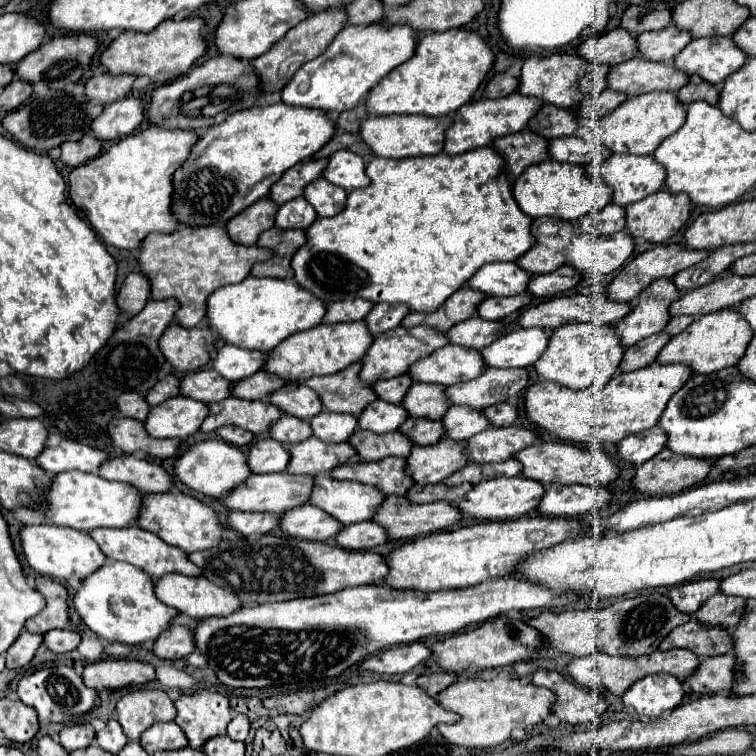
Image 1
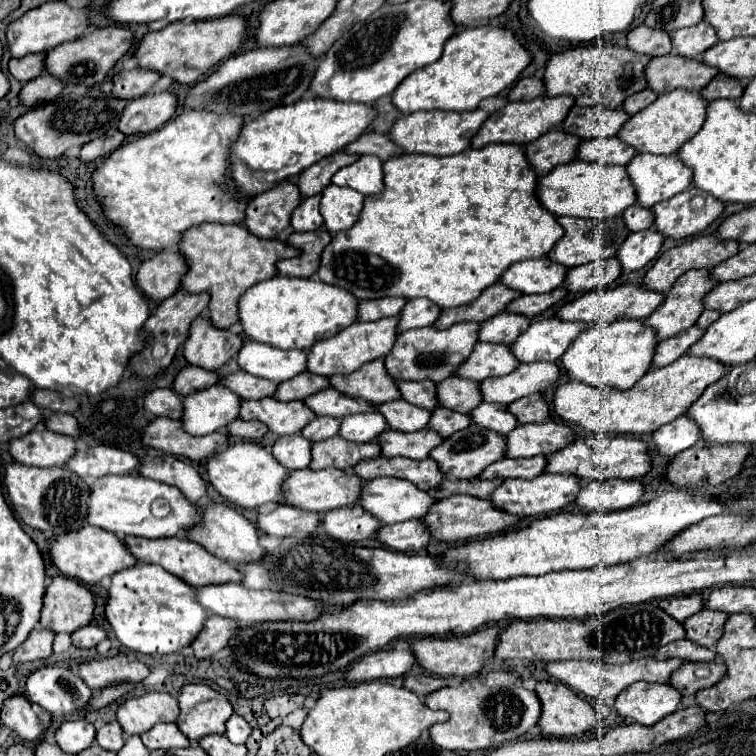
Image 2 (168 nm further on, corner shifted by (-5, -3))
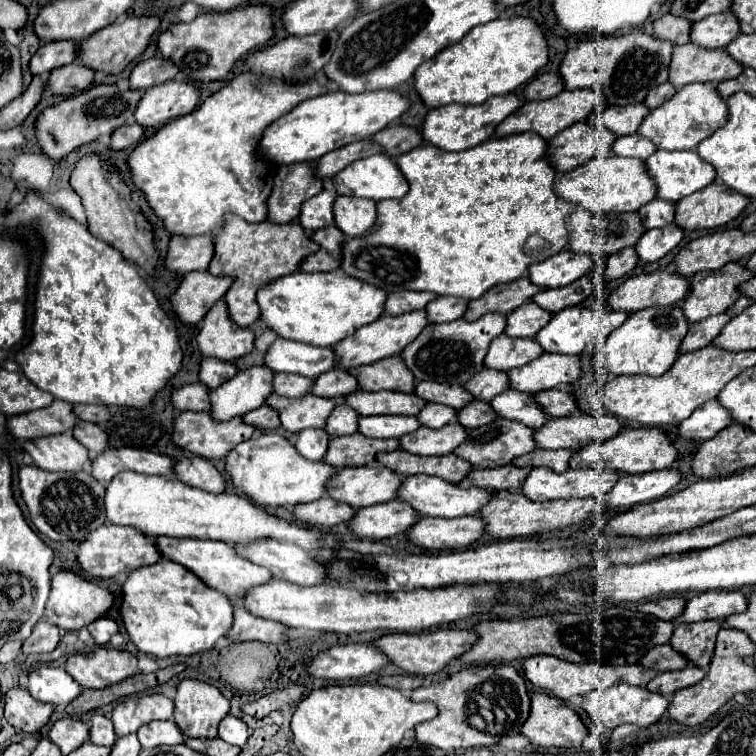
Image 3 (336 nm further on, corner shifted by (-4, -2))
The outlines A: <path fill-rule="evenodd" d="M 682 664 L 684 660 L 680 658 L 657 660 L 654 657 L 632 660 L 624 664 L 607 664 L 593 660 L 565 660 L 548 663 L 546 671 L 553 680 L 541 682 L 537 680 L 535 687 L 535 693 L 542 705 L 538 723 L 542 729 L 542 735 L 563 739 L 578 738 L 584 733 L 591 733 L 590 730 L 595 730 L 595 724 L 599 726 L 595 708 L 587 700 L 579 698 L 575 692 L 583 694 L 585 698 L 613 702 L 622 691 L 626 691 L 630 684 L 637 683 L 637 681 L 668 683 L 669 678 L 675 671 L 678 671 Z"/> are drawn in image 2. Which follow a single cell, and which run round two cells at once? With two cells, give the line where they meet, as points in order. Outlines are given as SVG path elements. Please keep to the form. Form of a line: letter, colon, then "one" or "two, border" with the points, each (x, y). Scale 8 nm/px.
A: two, border (553, 680), (564, 683), (574, 692)

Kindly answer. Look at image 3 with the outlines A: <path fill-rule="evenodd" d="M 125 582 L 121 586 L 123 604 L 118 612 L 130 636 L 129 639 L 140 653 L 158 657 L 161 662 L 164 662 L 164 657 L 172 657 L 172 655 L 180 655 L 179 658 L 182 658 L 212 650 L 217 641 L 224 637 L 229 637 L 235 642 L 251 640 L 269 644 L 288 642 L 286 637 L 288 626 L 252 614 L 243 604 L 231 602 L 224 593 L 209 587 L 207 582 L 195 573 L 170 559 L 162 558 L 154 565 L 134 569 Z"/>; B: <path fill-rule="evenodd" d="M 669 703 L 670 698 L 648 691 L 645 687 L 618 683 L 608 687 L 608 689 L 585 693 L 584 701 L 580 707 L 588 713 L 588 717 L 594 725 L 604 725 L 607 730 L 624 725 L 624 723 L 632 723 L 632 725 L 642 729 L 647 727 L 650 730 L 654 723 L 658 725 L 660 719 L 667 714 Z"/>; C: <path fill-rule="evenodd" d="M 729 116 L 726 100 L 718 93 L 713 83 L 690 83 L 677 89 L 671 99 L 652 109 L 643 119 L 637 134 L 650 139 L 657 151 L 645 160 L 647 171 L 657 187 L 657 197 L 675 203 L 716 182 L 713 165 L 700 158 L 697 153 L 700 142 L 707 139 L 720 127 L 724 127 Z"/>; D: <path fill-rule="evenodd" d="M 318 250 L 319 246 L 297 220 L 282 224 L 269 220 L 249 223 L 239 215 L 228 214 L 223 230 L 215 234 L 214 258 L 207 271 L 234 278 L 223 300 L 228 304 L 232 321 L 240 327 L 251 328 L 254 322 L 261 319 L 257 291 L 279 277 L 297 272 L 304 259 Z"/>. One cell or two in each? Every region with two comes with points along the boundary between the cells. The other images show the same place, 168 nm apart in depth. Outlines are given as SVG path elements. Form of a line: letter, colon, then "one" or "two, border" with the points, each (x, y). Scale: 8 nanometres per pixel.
A: two, border (234, 603), (232, 606), (232, 624), (227, 636)
B: one
C: two, border (657, 150), (677, 150), (696, 150)
D: one

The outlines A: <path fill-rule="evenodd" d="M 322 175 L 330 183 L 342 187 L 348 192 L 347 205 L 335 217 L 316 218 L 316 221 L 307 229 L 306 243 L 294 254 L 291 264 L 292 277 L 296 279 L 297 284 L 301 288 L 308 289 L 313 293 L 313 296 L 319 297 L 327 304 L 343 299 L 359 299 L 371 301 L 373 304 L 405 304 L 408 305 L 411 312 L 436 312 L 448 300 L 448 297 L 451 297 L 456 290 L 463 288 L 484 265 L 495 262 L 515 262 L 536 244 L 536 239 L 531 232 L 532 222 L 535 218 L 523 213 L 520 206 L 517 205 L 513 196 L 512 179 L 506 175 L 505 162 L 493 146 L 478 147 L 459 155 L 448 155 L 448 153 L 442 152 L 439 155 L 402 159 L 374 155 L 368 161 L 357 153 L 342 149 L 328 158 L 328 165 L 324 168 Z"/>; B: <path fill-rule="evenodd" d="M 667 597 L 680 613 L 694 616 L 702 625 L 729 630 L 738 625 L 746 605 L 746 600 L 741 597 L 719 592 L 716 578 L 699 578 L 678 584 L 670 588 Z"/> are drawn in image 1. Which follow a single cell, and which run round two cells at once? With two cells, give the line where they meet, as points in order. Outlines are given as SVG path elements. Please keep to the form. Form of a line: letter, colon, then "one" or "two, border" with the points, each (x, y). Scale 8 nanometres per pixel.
A: two, border (366, 161), (365, 169), (369, 182), (366, 186), (353, 188), (348, 192)
B: two, border (718, 592), (710, 596), (693, 615)

